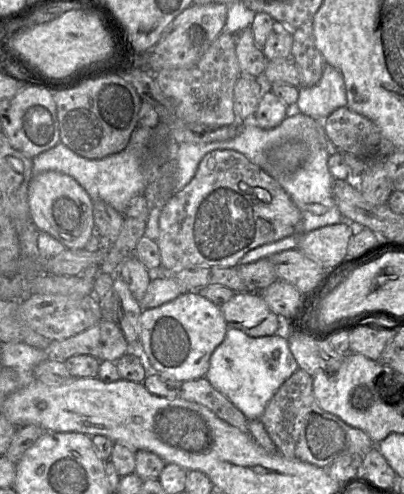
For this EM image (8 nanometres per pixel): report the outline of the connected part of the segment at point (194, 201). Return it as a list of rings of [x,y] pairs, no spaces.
[[[215,150],[206,154],[202,158],[193,179],[184,188],[169,196],[164,202],[164,206],[159,217],[159,236],[156,240],[160,249],[160,256],[162,260],[161,267],[167,272],[174,272],[184,268],[197,266],[235,268],[249,251],[298,233],[300,222],[301,213],[299,209],[276,179],[238,151]]]

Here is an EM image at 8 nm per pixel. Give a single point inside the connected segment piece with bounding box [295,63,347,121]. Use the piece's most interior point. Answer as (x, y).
(318, 101)

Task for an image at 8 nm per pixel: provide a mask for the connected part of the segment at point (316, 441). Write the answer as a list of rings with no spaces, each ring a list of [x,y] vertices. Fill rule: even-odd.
[[[300,368],[273,395],[260,420],[278,453],[288,459],[301,460],[322,468],[328,468],[347,454],[364,457],[375,447],[364,431],[348,425],[320,407],[313,393],[313,376]]]

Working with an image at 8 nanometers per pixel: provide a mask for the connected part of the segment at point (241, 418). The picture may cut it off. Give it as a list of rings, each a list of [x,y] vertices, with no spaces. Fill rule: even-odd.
[[[206,377],[184,382],[180,397],[201,404],[220,419],[248,433],[249,420],[222,392],[214,388]]]

